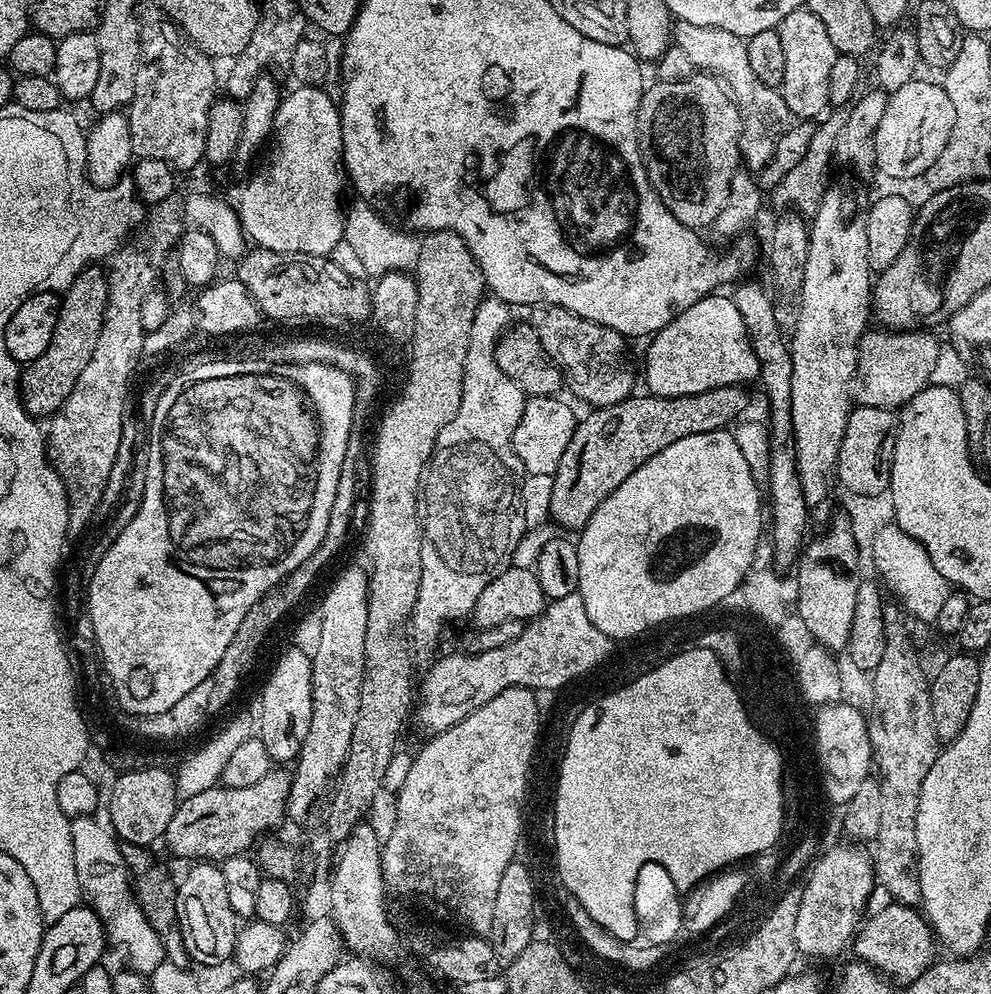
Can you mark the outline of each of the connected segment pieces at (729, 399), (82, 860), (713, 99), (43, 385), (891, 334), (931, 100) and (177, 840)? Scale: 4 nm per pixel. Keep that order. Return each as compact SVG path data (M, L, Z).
M731 384L702 390L702 394L643 395L632 394L616 405L593 407L589 416L577 423L556 472L550 476L552 493L548 496L548 508L562 527L573 530L584 528L594 510L598 510L601 502L618 490L618 486L622 486L622 482L626 482L638 466L654 458L654 454L666 450L666 446L678 442L678 438L719 432L735 425L740 420L750 392L747 387Z
M91 815L72 820L74 858L83 899L103 920L107 939L111 943L113 940L114 943L121 944L128 951L127 967L134 972L151 974L166 959L164 944L134 895L121 841L103 819L96 819L95 815Z
M697 71L684 80L663 80L660 78L656 82L657 84L649 83L645 87L640 99L640 105L636 111L636 135L640 138L640 157L644 159L644 168L648 172L648 181L658 194L658 198L668 207L670 214L674 214L674 218L678 218L678 222L682 222L682 226L704 230L704 227L708 228L714 224L718 218L719 211L724 207L727 195L730 193L730 180L742 160L740 155L740 137L743 136L744 131L742 130L740 111L736 109L735 102L728 95L727 88L715 76L709 76L707 72Z
M100 266L83 268L70 282L70 286L64 289L60 296L60 309L58 310L58 322L54 322L54 334L50 338L50 346L38 358L34 358L29 364L23 365L20 374L20 400L24 403L24 409L33 418L51 417L70 398L74 390L74 382L78 382L78 374L86 370L86 362L94 354L94 346L98 346L98 334L102 334L102 322L104 311L108 301L108 277L105 269Z
M928 330L865 331L861 335L856 357L856 374L852 377L850 396L862 408L903 409L923 388L929 387L934 362L942 347Z
M914 78L898 90L890 93L886 102L886 114L882 114L882 122L878 122L876 131L876 168L896 180L912 180L923 177L924 172L933 166L938 156L945 149L950 133L954 127L954 107L950 97L944 89L943 83L932 80Z
M276 766L252 786L239 787L238 789L215 786L203 790L200 794L194 794L193 797L181 799L177 803L174 818L170 818L170 826L166 826L162 844L165 844L174 855L185 856L188 862L223 862L231 856L247 853L248 847L252 843L255 845L261 838L274 833L272 831L280 823L285 823L288 811L288 795L292 790L293 773L284 771L288 770Z

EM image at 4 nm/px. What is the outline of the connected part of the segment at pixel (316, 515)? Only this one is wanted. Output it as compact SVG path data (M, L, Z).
M317 363L300 364L300 384L304 384L307 395L311 392L320 392L320 408L314 415L316 420L324 420L324 452L318 454L320 492L316 492L316 508L312 508L312 524L308 524L308 536L304 536L304 544L308 544L308 548L317 548L330 522L330 506L334 506L334 494L338 494L338 478L352 428L355 386L351 377L342 370L332 367L331 364Z

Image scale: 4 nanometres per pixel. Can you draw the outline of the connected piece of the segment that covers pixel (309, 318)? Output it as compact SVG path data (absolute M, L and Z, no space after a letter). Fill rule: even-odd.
M252 246L245 251L235 265L235 279L246 286L252 301L261 313L280 324L289 324L292 330L304 330L311 324L332 324L335 320L368 320L372 315L372 293L364 280L351 277L340 269L328 256L311 256L301 252L279 252L269 248Z

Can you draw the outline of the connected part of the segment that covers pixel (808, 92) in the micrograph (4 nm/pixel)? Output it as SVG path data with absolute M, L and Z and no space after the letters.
M807 6L786 14L779 26L783 57L786 62L785 80L779 90L784 95L786 106L796 118L820 118L829 107L830 69L838 55L834 42L826 35L826 26Z

